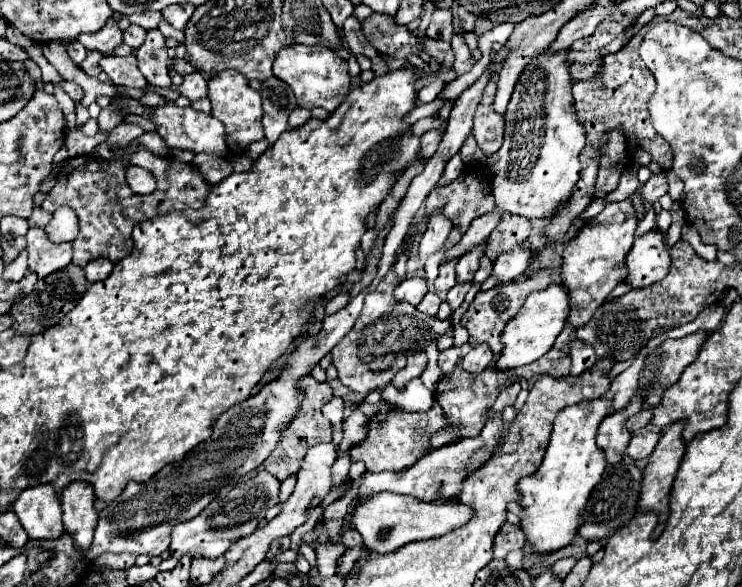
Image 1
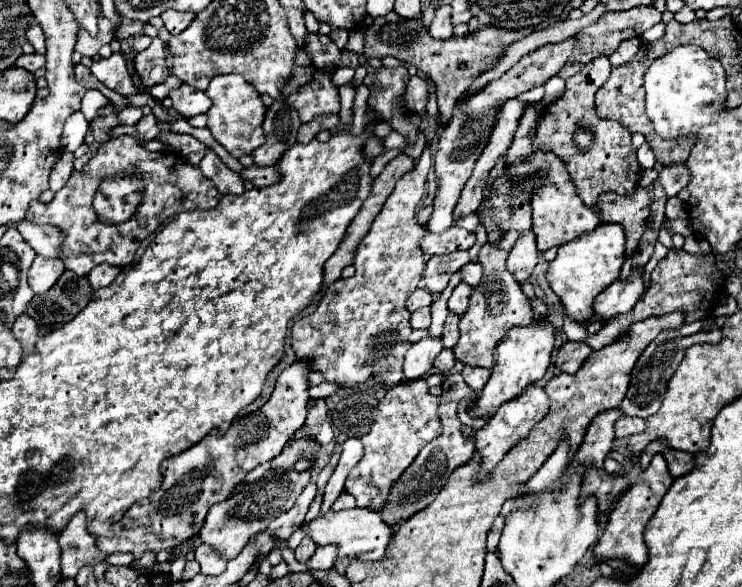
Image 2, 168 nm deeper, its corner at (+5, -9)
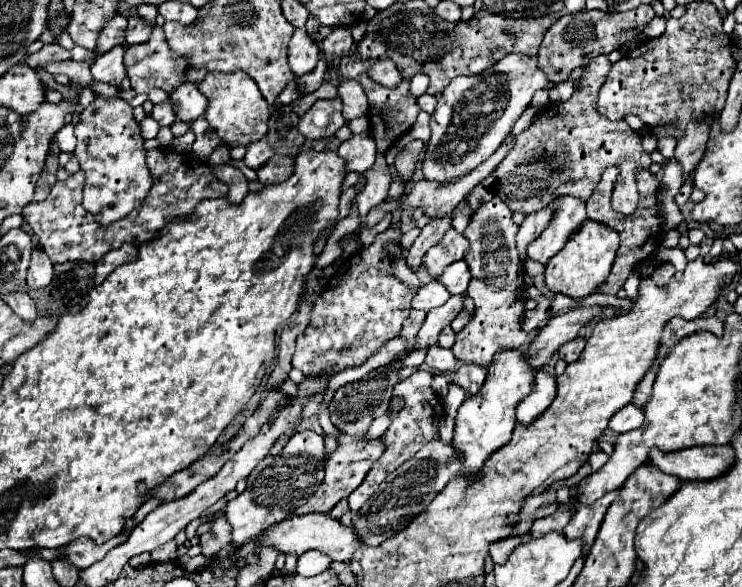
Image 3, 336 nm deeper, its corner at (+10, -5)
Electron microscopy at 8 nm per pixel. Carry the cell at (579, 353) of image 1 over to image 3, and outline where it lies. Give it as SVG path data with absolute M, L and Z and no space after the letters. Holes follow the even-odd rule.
M574 338L574 340L566 342L566 344L558 350L558 354L560 354L560 358L566 360L568 364L570 364L570 362L576 362L578 356L582 354L582 350L584 350L584 344L586 344L586 338Z

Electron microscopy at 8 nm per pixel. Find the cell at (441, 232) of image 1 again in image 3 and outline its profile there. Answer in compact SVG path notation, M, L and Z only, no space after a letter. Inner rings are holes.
M508 54L482 74L456 76L442 92L434 114L430 116L432 138L422 162L426 180L454 182L490 158L510 134L522 112L530 106L534 92L546 86L548 78L536 66L536 58L522 54Z

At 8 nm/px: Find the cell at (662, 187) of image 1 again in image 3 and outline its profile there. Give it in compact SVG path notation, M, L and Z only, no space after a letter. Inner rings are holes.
M714 118L710 122L698 122L698 126L694 126L694 122L690 122L690 126L686 126L686 134L682 134L682 138L676 146L674 158L684 168L684 180L698 166L698 160L706 152L706 142L708 142L712 122L714 122Z

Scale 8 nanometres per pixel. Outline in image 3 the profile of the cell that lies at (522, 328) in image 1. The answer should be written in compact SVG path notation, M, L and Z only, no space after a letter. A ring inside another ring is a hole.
M502 350L494 356L492 364L488 366L488 376L482 390L462 402L456 416L452 446L464 460L464 478L478 476L482 472L482 466L486 464L486 458L490 458L490 452L500 450L512 438L516 426L514 406L530 394L534 374L536 372L528 366L522 350Z

